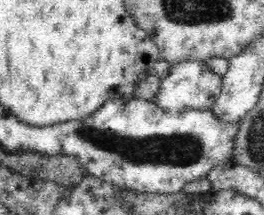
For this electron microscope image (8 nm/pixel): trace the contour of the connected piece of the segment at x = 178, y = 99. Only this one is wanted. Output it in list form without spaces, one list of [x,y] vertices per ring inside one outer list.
[[[200,60],[171,65],[165,78],[161,78],[157,94],[151,100],[161,114],[181,114],[191,110],[204,110],[215,106],[222,91],[222,77],[215,74]]]

